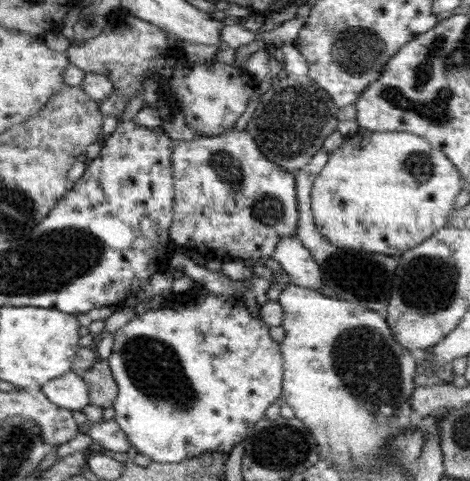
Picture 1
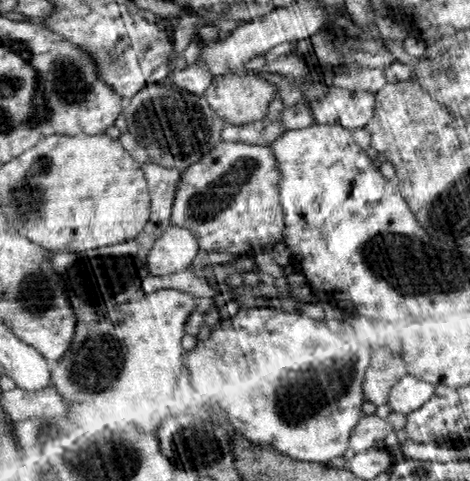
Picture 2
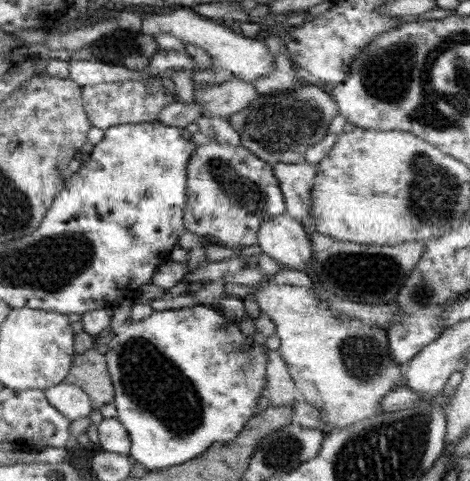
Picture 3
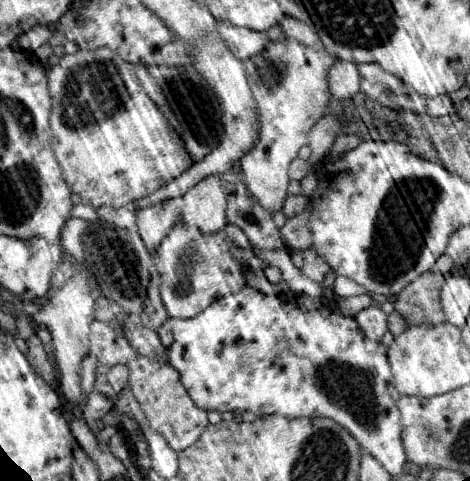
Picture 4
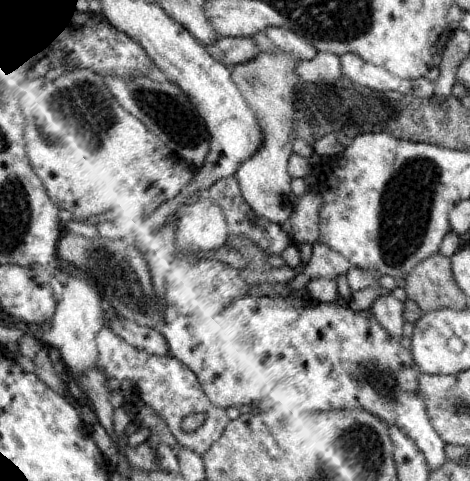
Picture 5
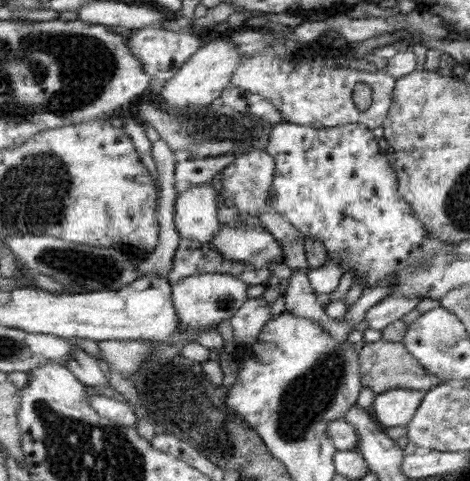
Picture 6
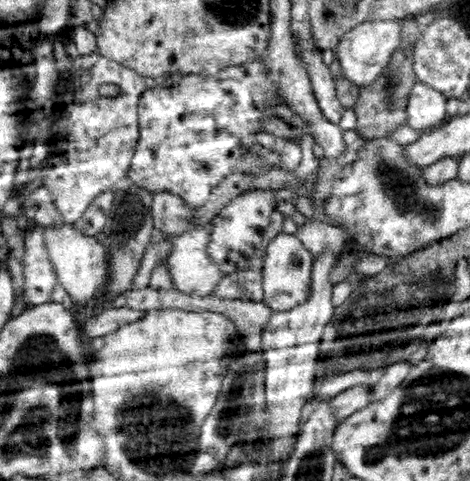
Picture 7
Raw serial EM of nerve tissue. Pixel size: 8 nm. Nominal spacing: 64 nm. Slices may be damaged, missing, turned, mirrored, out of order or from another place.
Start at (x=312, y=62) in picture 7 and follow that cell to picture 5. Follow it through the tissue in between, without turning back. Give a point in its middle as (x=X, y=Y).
(x=386, y=310)

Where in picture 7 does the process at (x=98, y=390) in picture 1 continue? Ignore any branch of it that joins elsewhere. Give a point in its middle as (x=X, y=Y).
(x=382, y=108)

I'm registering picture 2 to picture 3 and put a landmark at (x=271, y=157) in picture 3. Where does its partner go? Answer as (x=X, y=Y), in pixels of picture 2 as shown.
(x=189, y=160)

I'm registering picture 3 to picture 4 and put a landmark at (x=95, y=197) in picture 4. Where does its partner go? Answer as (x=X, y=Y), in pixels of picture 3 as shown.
(x=342, y=143)

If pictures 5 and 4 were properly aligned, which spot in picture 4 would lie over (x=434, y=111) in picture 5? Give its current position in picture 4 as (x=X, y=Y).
(x=445, y=133)

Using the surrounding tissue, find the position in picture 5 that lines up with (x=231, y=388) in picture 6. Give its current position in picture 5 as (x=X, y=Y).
(x=353, y=152)

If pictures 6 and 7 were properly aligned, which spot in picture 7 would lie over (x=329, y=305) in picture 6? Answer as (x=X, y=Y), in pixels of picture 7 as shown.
(x=313, y=158)

